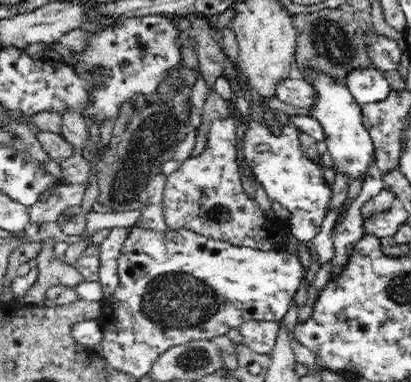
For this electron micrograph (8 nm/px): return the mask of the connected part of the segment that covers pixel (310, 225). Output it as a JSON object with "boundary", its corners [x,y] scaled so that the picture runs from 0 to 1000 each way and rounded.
{"boundary":[[[623,317],[606,319],[589,385],[591,414],[613,450],[611,469],[640,490],[657,526],[679,529],[703,550],[710,613],[752,639],[776,613],[813,497],[793,476],[776,427],[764,427],[732,395],[725,340],[710,325],[689,330],[674,356],[655,330]]]}

